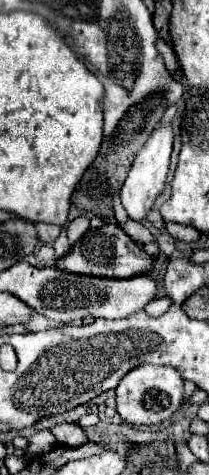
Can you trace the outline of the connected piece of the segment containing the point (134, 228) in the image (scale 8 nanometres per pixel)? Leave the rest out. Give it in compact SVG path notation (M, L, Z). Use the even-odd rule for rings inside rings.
M127 220L125 224L123 224L123 230L135 240L135 242L143 242L143 244L147 244L147 242L155 242L155 238L153 238L153 234L141 224L141 222L135 222L135 220Z

